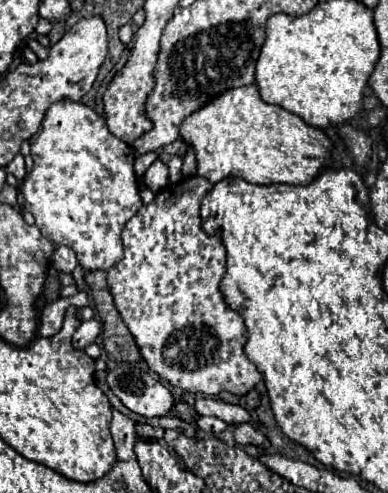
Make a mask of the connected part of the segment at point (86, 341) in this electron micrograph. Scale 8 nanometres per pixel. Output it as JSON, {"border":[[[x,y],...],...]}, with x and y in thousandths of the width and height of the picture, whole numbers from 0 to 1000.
{"border":[[[245,647],[214,651],[214,655],[198,663],[183,696],[188,696],[193,708],[219,708],[219,704],[229,704],[229,700],[250,688],[255,675],[260,675],[260,663],[255,663],[255,655],[250,655]]]}

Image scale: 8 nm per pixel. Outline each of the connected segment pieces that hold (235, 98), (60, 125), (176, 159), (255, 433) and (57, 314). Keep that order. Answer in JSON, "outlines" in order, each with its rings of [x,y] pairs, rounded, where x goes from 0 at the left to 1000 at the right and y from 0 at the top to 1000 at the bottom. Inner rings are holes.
{"outlines":[[[[657,168],[549,197],[513,225],[482,233],[461,266],[466,286],[503,310],[508,355],[544,371],[580,359],[621,359],[668,375],[791,375],[817,359],[853,302],[853,286],[827,262],[791,254],[719,213],[683,209]]],[[[162,201],[126,217],[106,266],[80,290],[80,318],[85,343],[70,351],[54,375],[54,391],[64,404],[64,424],[90,440],[90,456],[116,485],[131,485],[131,493],[183,501],[198,513],[204,538],[214,546],[276,550],[317,521],[312,469],[369,416],[353,383],[343,298],[286,274],[271,241],[235,217],[204,205]]],[[[446,314],[441,318],[441,327],[430,331],[430,339],[436,339],[436,371],[461,371],[461,363],[466,363],[466,335],[472,335],[472,323],[461,318],[461,314]]],[[[621,858],[621,862],[606,866],[606,895],[616,903],[642,899],[642,903],[657,903],[657,907],[688,907],[693,903],[688,886],[670,872],[647,866],[642,858]]],[[[198,594],[188,602],[173,602],[173,606],[147,606],[116,623],[106,623],[106,635],[101,635],[101,663],[95,663],[95,680],[101,684],[131,684],[142,675],[152,675],[152,667],[162,663],[162,647],[168,647],[168,631],[183,623],[183,619],[204,619],[204,623],[219,623],[229,611],[224,611],[224,598],[219,594]]]]}

